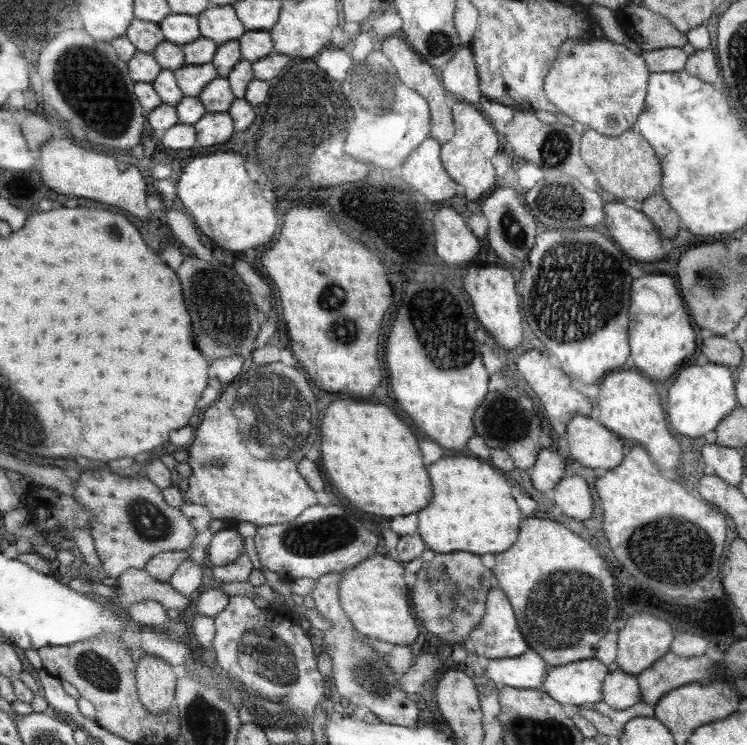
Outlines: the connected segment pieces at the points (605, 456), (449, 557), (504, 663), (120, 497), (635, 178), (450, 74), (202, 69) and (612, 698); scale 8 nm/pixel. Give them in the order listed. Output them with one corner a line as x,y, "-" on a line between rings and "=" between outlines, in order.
575,417
565,435
569,440
570,458
586,468
614,469
624,458
620,437
591,417
=
470,552
436,553
431,561
424,562
416,573
412,592
414,614
418,622
447,644
463,644
476,624
485,616
488,590
492,588
492,571
482,566
478,555
=
532,649
514,658
489,659
487,678
514,689
542,690
551,666
=
88,470
76,480
76,490
72,495
84,509
90,509
94,513
94,518
90,520
90,534
94,539
104,576
117,579
128,570
138,568
141,571
146,567
146,563
156,555
164,552
188,550
188,546
196,538
196,529
189,517
184,516
179,507
170,505
165,500
161,488
148,477
142,477
140,480
128,480
128,478
116,476
112,472
=
592,129
581,134
581,156
599,180
600,186
615,194
618,200
641,202
649,196
658,195
662,188
661,161
653,146
641,133
632,129
618,137
604,136
=
460,47
453,59
440,69
446,90
470,104
476,104
484,98
473,55
470,47
=
212,63
202,65
185,65
174,71
177,85
184,96
196,98
204,87
217,76
217,68
=
620,670
606,675
602,692
605,693
602,700
614,710
632,708
642,700
637,676

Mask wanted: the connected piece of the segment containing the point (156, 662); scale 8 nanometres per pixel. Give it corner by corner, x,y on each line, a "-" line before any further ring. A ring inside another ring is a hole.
142,654
137,668
138,692
145,708
153,714
166,714
174,702
176,678
172,664
158,656

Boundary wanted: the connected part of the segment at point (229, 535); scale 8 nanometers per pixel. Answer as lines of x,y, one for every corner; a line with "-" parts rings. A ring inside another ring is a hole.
224,528
213,534
214,538
208,547
209,560
214,566
226,566
234,563
242,548
242,536
230,528

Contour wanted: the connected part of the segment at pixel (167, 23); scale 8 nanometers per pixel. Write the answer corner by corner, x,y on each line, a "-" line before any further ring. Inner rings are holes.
174,13
166,16
158,25
165,40
177,45
185,45
201,37
197,16

